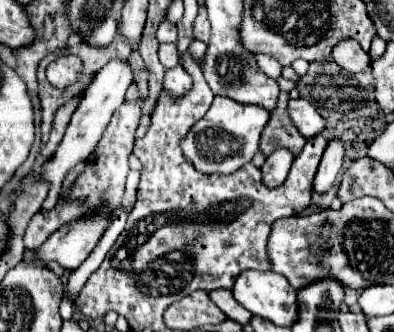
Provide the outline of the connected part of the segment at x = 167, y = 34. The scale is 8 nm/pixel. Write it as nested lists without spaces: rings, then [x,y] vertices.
[[[163,20],[157,28],[157,40],[159,42],[171,42],[177,44],[177,26],[169,20]]]

